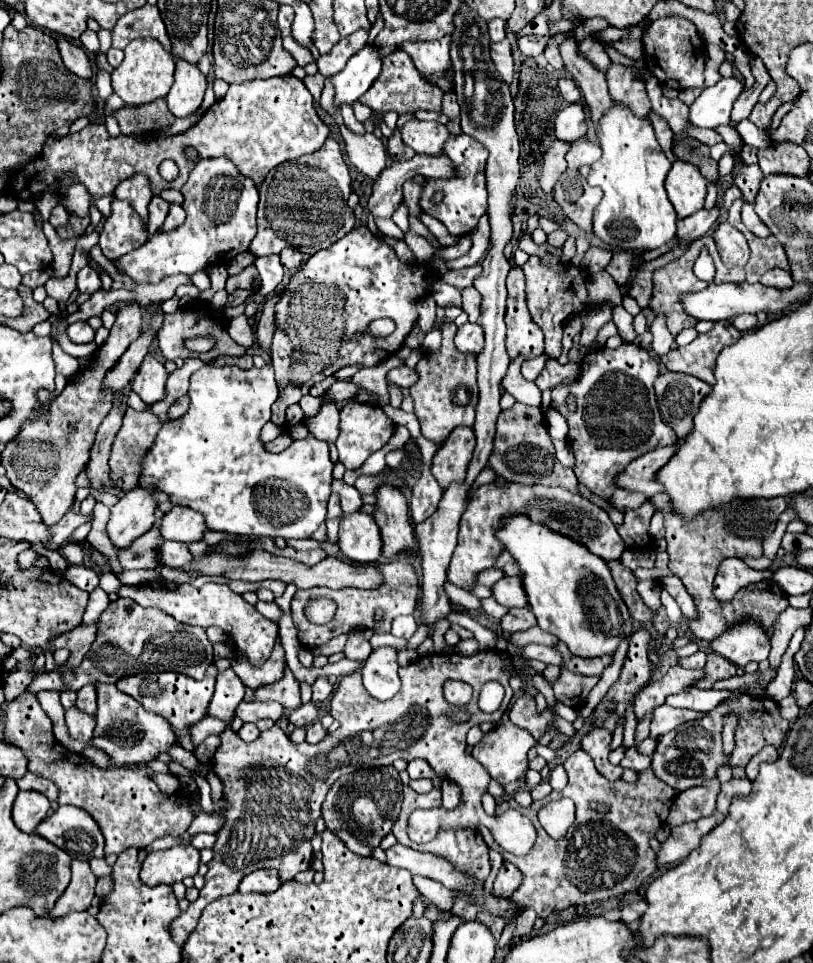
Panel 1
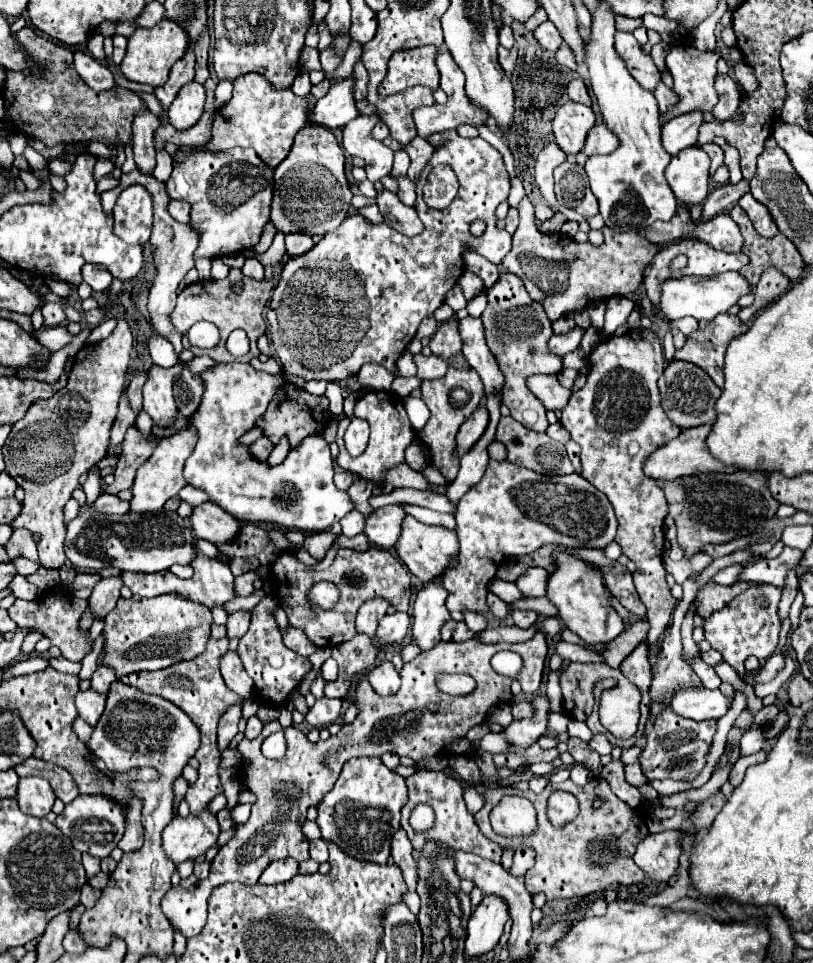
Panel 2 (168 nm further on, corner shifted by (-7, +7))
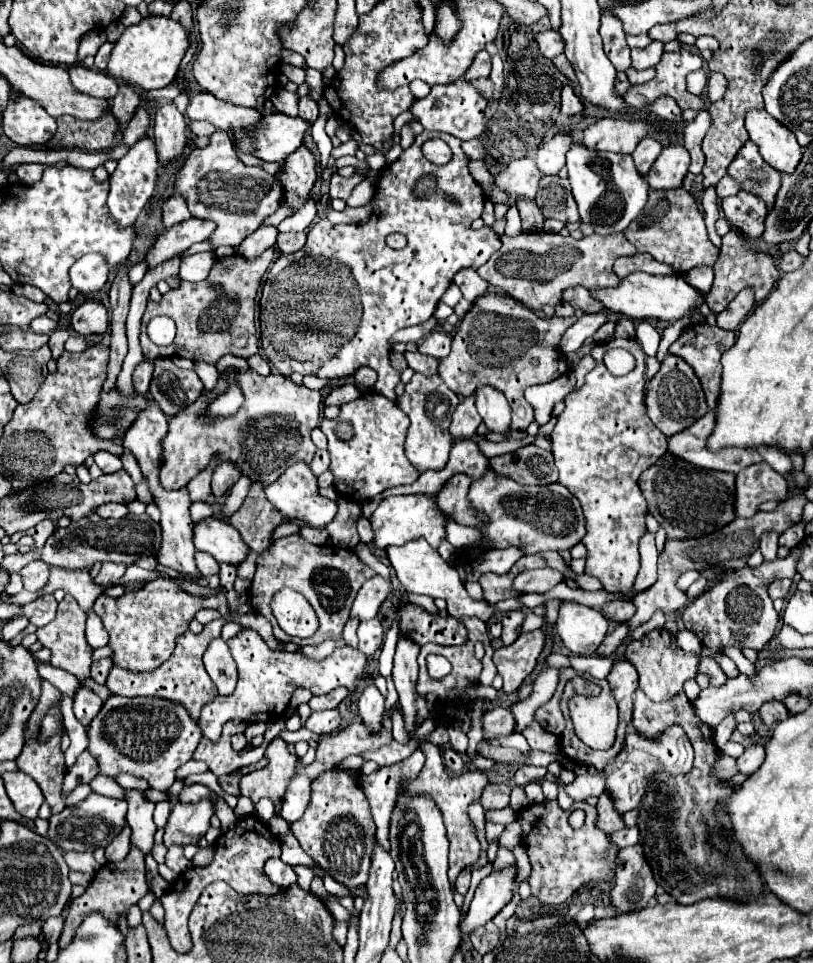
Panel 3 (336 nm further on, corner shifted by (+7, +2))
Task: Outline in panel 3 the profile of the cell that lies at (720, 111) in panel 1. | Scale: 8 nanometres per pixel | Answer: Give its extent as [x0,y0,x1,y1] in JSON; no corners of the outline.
[632,138,662,176]

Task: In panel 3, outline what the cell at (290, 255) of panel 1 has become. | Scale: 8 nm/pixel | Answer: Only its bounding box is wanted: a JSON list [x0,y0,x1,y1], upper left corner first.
[278,232,306,254]

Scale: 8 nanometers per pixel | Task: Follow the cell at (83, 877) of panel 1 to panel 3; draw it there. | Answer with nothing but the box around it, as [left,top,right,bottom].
[64,852,100,874]

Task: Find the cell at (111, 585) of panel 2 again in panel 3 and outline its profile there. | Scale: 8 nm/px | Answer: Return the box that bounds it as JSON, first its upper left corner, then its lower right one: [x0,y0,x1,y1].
[96,562,126,584]

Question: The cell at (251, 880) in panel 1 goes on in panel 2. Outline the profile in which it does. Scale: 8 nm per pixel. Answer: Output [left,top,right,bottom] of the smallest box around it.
[258,859,298,885]

